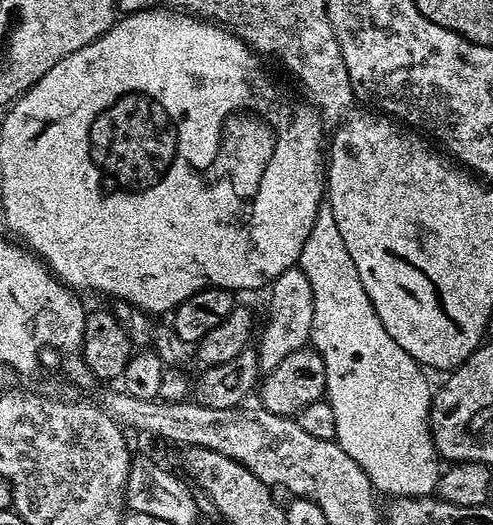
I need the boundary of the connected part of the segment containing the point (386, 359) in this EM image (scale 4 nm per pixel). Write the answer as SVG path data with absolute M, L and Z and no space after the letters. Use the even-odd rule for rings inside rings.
M322 204L315 216L315 224L311 224L311 236L307 236L307 244L303 244L299 265L307 276L307 280L311 280L311 292L315 300L315 316L311 320L311 346L312 349L319 352L319 356L323 356L325 398L331 404L331 412L335 412L335 432L337 433L335 440L341 445L343 452L347 452L347 456L351 456L351 460L355 460L355 464L359 464L359 468L363 468L363 472L367 472L373 489L382 495L389 494L388 496L393 498L423 498L432 495L437 489L437 479L443 473L443 466L439 461L437 450L433 447L433 437L429 431L429 407L433 404L434 391L429 390L429 382L425 379L426 371L421 363L416 362L407 352L403 352L403 348L399 348L399 344L395 344L395 340L391 340L387 328L383 328L383 320L379 320L379 312L375 312L375 308L371 304L371 296L367 296L367 288L363 288L363 280L359 280L355 260L351 260L351 252L347 252L347 244L343 244L339 224L335 224L335 216L328 204Z

